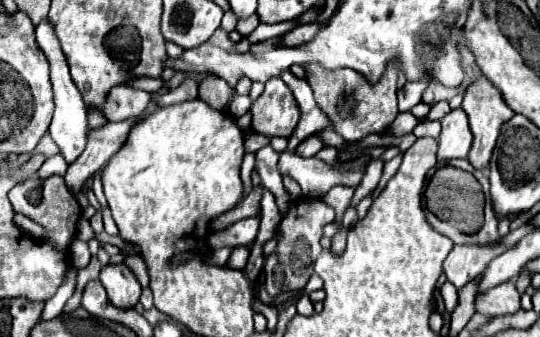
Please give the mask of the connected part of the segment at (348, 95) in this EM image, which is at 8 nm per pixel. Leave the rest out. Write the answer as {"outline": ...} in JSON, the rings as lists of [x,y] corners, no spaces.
{"outline":[[[308,64],[306,68],[306,80],[314,90],[316,104],[330,116],[334,130],[344,136],[344,140],[362,140],[368,134],[378,134],[390,128],[398,114],[398,102],[396,102],[396,80],[398,72],[390,64],[390,72],[382,76],[378,84],[366,84],[358,72],[350,70],[338,70],[330,72],[322,68],[320,64]]]}

